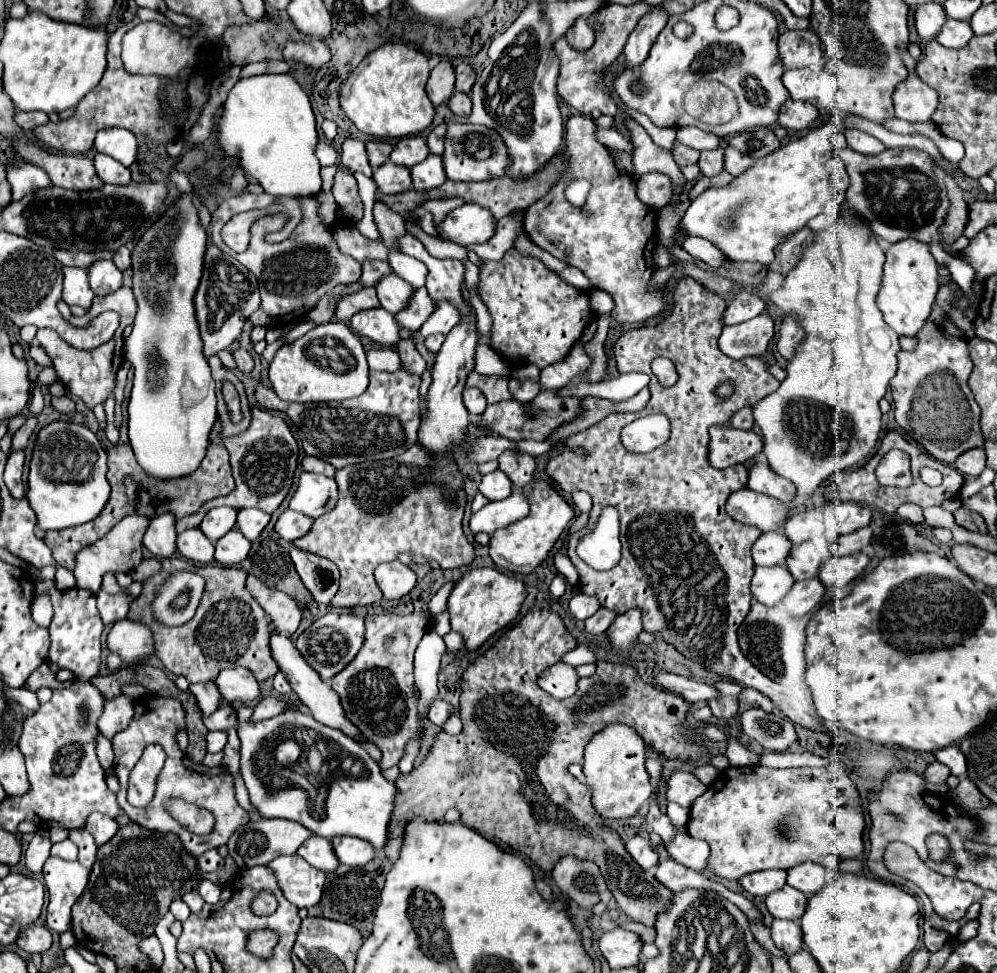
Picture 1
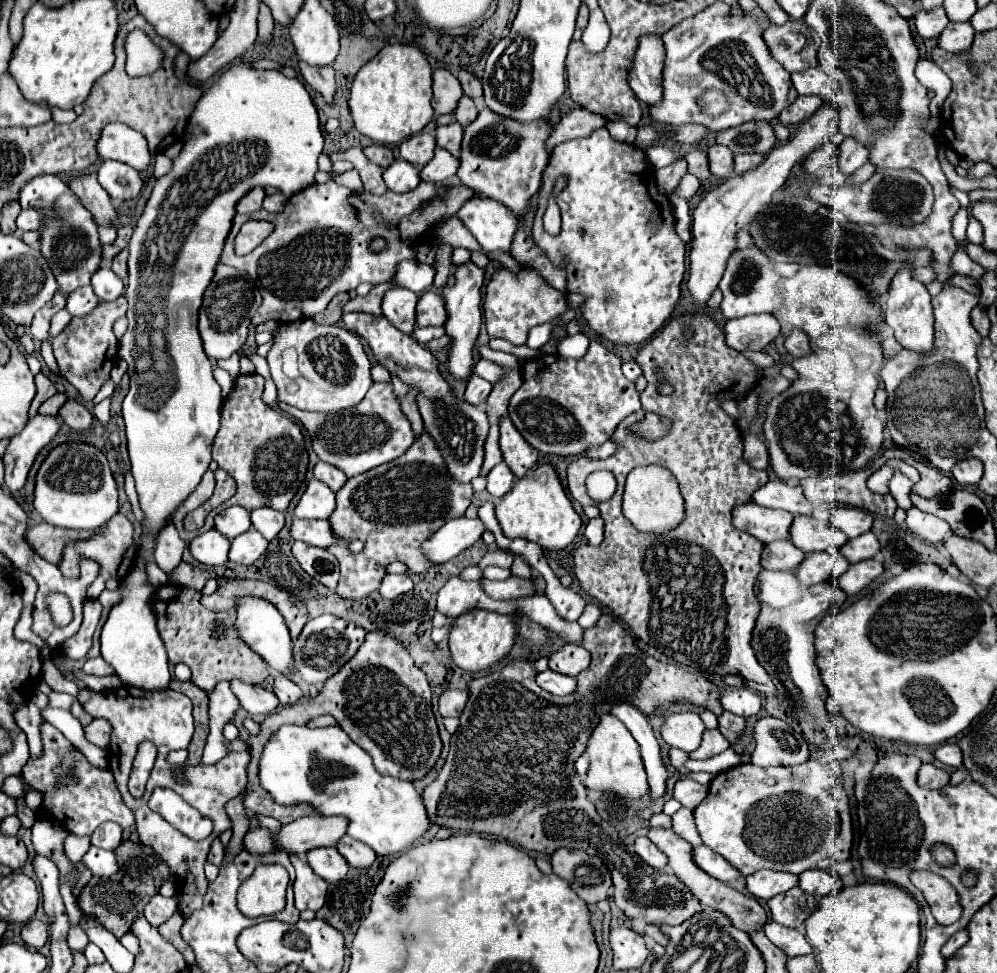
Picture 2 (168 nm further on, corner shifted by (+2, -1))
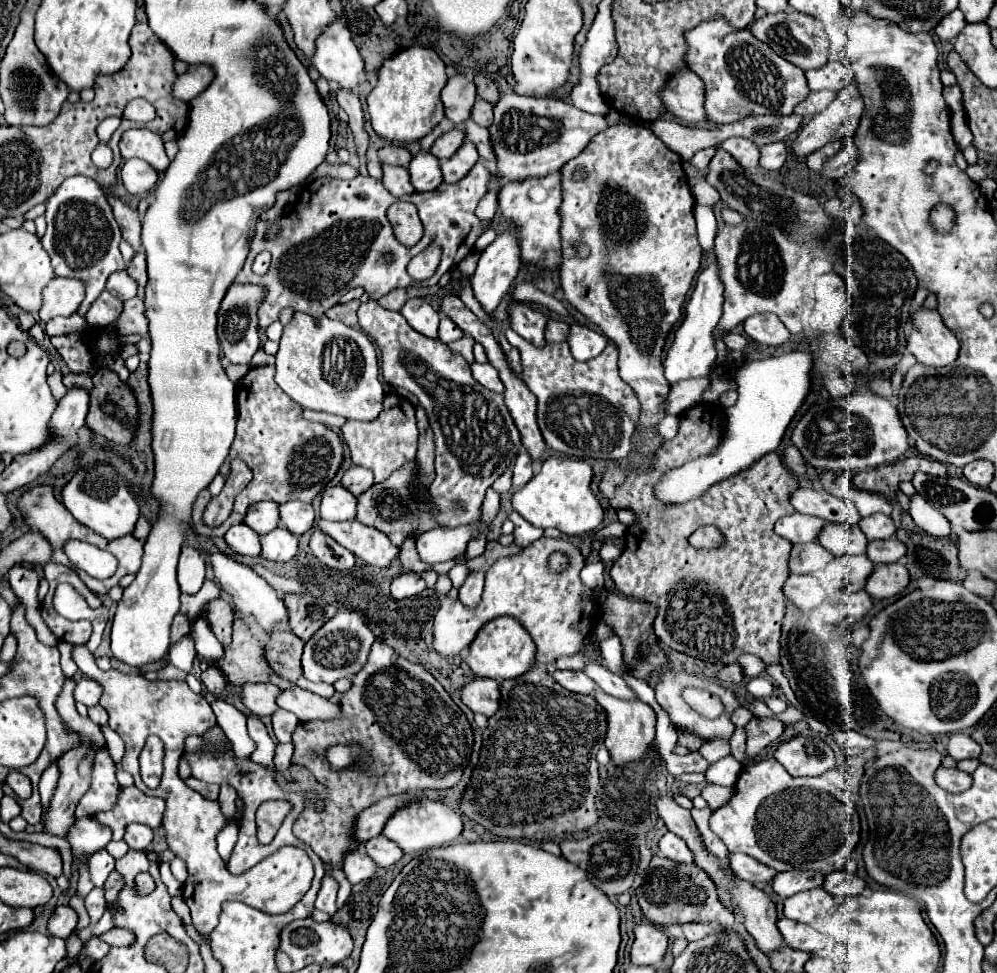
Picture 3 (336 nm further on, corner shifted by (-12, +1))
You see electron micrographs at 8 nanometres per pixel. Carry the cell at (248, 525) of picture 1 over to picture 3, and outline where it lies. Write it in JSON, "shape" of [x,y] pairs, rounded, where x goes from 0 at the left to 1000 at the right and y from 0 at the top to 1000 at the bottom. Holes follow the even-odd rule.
{"shape":[[[286,516],[280,520],[280,539],[292,545],[292,549],[296,551],[302,551],[306,545],[310,545],[314,532],[316,532],[316,524],[312,518]]]}

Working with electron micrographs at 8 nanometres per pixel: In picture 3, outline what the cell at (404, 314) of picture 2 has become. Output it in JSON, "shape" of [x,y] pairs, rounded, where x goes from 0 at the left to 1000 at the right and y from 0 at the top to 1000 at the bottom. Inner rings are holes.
{"shape":[[[412,306],[412,308],[408,308],[406,314],[402,317],[402,323],[412,333],[414,339],[418,339],[420,343],[438,347],[440,321],[426,306]]]}

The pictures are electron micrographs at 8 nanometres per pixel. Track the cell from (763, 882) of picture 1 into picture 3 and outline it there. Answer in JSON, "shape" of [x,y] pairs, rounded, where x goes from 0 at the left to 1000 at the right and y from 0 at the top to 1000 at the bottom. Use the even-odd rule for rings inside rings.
{"shape":[[[795,894],[795,896],[779,896],[777,902],[773,904],[773,913],[783,921],[791,923],[799,917],[813,915],[825,909],[825,898],[817,894]]]}

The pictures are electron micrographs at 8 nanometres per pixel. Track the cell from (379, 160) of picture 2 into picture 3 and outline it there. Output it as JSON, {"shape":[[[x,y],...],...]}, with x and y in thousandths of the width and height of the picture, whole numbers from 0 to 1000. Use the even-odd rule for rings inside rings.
{"shape":[[[392,148],[392,150],[384,150],[380,154],[380,164],[384,169],[396,169],[396,171],[408,171],[412,164],[412,158],[406,150],[400,148]]]}

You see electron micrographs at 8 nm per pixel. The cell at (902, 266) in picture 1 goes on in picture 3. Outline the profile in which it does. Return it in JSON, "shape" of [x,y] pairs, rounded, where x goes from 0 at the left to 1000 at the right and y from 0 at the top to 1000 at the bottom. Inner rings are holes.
{"shape":[[[922,317],[914,325],[914,341],[910,347],[910,360],[920,368],[920,372],[930,376],[950,376],[958,372],[962,362],[962,351],[954,339],[946,333],[940,319]]]}

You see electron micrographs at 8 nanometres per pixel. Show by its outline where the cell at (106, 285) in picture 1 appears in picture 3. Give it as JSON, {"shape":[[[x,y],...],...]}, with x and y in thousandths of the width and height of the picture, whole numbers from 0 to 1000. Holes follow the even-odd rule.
{"shape":[[[125,277],[123,280],[115,280],[107,288],[107,298],[115,306],[119,306],[121,310],[125,310],[125,308],[137,304],[137,290]]]}

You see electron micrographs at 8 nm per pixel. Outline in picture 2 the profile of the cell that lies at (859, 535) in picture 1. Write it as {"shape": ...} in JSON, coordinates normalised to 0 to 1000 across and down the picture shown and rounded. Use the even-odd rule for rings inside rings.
{"shape":[[[870,547],[868,551],[860,551],[854,553],[846,563],[844,569],[854,578],[864,578],[864,576],[872,576],[882,567],[882,555],[878,553],[876,547]]]}

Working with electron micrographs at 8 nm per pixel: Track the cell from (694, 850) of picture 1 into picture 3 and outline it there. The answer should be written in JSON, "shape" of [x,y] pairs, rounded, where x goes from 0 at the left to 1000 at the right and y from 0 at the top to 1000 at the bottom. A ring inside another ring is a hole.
{"shape":[[[731,876],[731,892],[737,896],[739,902],[753,906],[753,909],[761,909],[761,906],[771,906],[779,896],[765,890],[763,886],[759,886],[757,882],[743,878],[743,876]]]}

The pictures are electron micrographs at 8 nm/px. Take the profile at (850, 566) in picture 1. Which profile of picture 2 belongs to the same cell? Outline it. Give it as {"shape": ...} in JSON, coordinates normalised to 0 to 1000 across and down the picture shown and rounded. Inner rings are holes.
{"shape":[[[880,573],[866,576],[852,582],[852,588],[848,588],[840,600],[844,606],[848,606],[852,613],[862,610],[866,604],[870,604],[880,592],[886,590],[886,578]]]}

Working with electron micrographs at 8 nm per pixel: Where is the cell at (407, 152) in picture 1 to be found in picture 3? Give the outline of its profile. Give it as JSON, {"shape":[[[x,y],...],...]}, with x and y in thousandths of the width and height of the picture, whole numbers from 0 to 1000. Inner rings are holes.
{"shape":[[[454,132],[450,136],[446,136],[444,140],[440,140],[434,150],[432,150],[432,158],[438,160],[440,164],[446,164],[446,162],[452,162],[460,150],[464,148],[464,132]]]}

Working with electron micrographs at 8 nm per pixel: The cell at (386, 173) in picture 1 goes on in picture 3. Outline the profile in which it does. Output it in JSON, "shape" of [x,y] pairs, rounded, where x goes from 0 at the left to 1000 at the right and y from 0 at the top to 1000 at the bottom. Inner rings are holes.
{"shape":[[[430,156],[418,158],[412,164],[410,181],[412,181],[412,189],[418,197],[436,195],[444,187],[444,181],[442,181],[442,175],[440,175],[440,164]]]}

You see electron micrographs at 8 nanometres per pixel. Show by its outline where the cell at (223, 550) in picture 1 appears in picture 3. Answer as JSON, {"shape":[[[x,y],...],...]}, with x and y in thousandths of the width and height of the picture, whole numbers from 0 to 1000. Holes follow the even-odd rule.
{"shape":[[[282,541],[260,551],[262,557],[262,573],[274,578],[288,578],[298,569],[298,551]]]}

